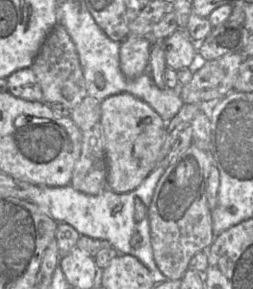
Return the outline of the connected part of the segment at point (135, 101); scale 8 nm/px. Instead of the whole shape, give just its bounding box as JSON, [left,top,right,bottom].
[101,93,166,193]

